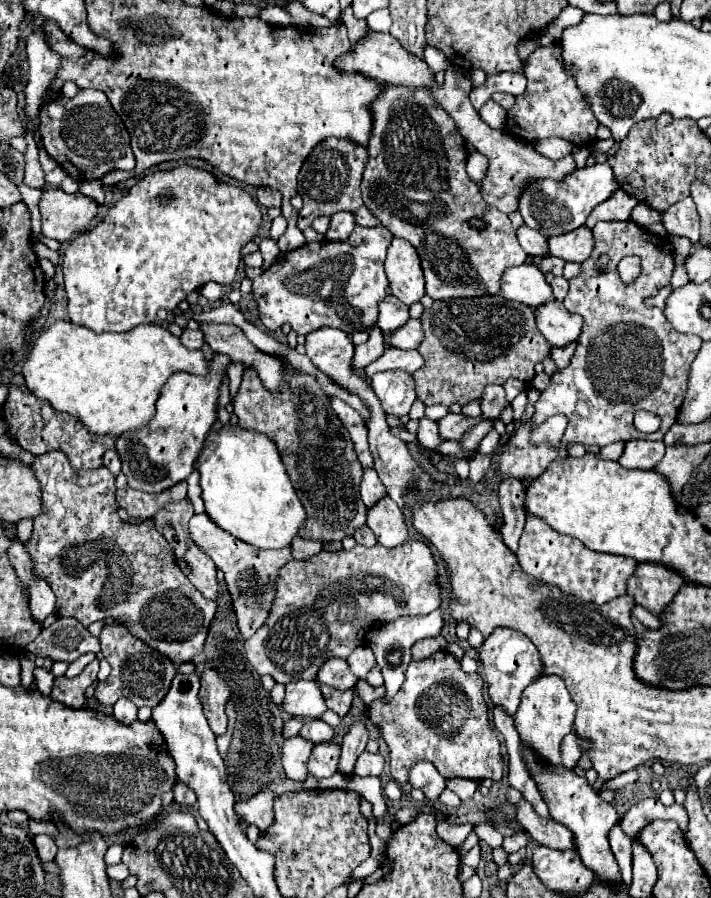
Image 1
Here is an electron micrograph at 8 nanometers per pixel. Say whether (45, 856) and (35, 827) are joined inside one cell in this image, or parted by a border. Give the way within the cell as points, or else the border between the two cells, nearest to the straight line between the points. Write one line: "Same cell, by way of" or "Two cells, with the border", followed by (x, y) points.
Two cells, with the border (31, 835), (47, 834), (48, 836), (51, 836), (54, 839)

